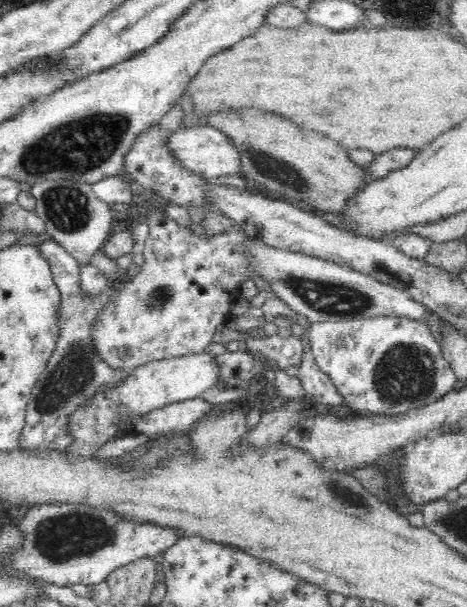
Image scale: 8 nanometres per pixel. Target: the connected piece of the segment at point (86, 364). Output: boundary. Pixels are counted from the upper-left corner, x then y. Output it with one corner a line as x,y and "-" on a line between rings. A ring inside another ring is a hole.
51,240
42,244
43,252
52,265
54,279
62,293
59,317
60,336
50,355
44,372
36,379
29,396
21,444
26,447
52,445
61,450
68,448
76,437
72,433
72,418
82,408
92,406
98,394
120,388
134,374
128,367
112,367
96,347
96,328
103,320
107,309
120,298
120,284
111,283
102,294
92,295
82,285
82,267
62,246

